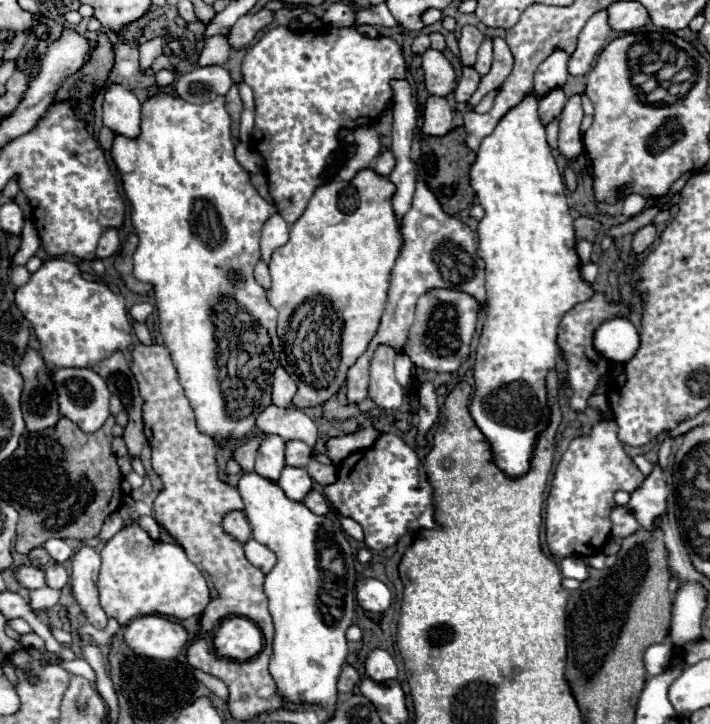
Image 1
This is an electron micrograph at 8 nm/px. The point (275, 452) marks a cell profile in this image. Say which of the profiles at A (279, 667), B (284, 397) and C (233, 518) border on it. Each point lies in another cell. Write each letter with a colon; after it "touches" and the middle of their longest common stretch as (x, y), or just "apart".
A: touches (264, 476)
B: apart
C: apart

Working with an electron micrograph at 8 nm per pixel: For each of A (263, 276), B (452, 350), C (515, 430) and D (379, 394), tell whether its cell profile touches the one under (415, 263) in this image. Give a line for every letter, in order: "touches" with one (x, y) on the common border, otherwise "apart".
A: apart
B: touches (433, 289)
C: touches (484, 268)
D: touches (370, 362)

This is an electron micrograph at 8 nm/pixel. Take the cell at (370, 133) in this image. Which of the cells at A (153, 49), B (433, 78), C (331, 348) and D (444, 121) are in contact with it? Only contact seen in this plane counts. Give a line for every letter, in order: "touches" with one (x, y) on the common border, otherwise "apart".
A: apart
B: apart
C: touches (356, 173)
D: apart

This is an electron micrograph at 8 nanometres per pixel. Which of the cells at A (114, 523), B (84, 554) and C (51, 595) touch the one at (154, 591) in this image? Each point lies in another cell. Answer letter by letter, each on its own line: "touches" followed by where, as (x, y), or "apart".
A: touches (113, 535)
B: touches (97, 586)
C: apart

